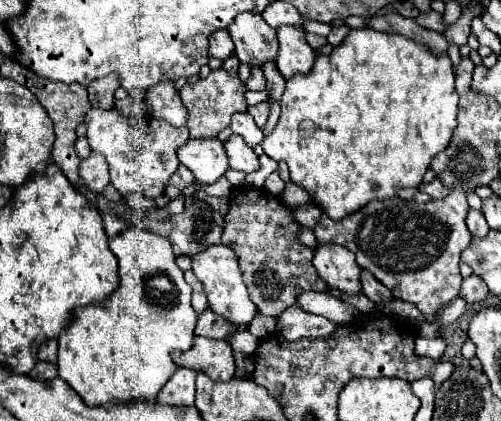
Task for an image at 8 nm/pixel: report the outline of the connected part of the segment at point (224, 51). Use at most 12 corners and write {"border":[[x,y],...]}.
{"border":[[227,30],[211,34],[209,56],[225,60],[233,52]]}

